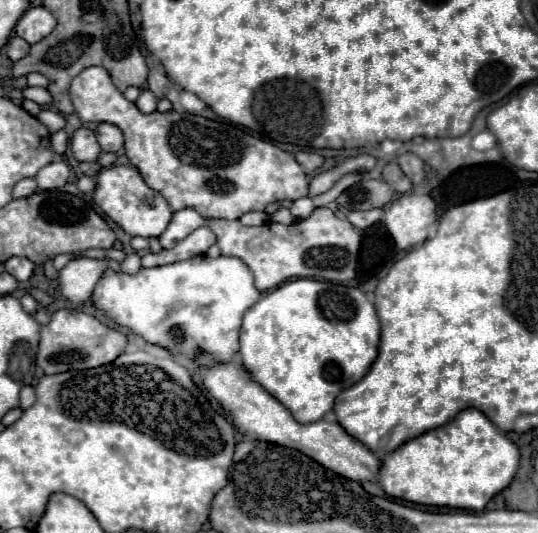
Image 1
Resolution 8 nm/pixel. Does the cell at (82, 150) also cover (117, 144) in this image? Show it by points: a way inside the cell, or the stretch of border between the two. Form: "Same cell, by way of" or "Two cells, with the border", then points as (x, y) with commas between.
Two cells, with the border (94, 128), (97, 137), (97, 142), (99, 143), (99, 146), (101, 146), (102, 151)

